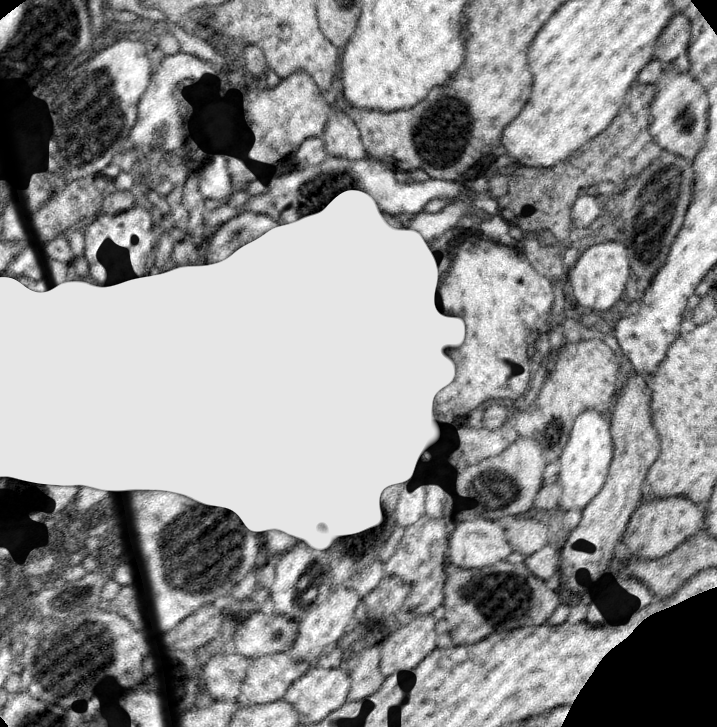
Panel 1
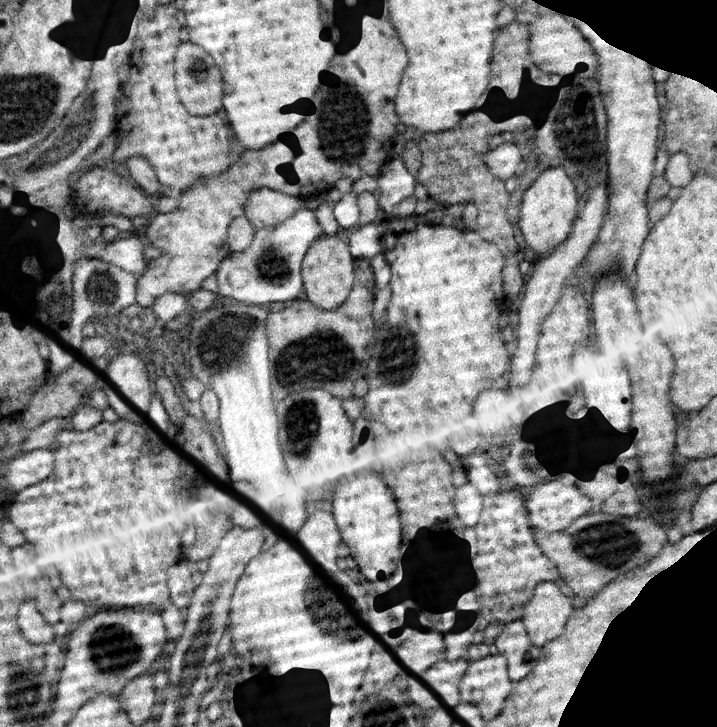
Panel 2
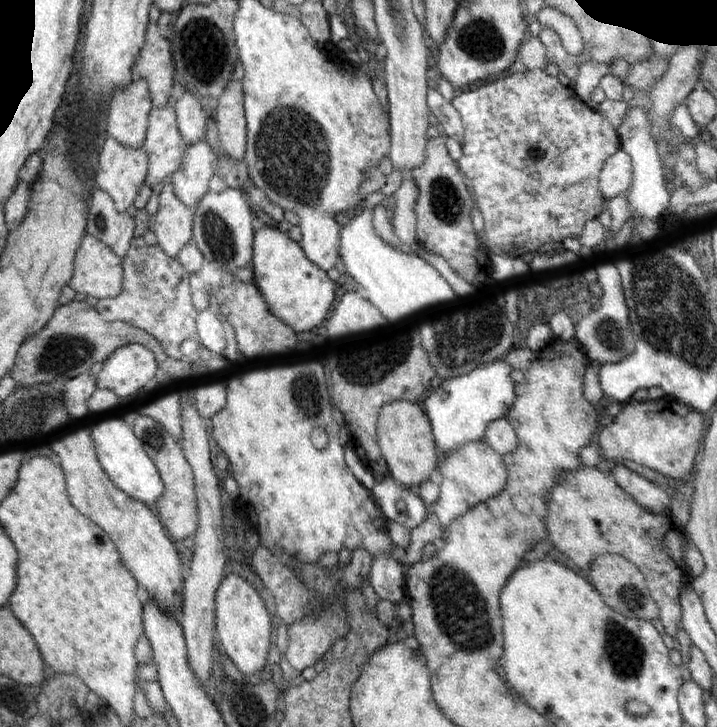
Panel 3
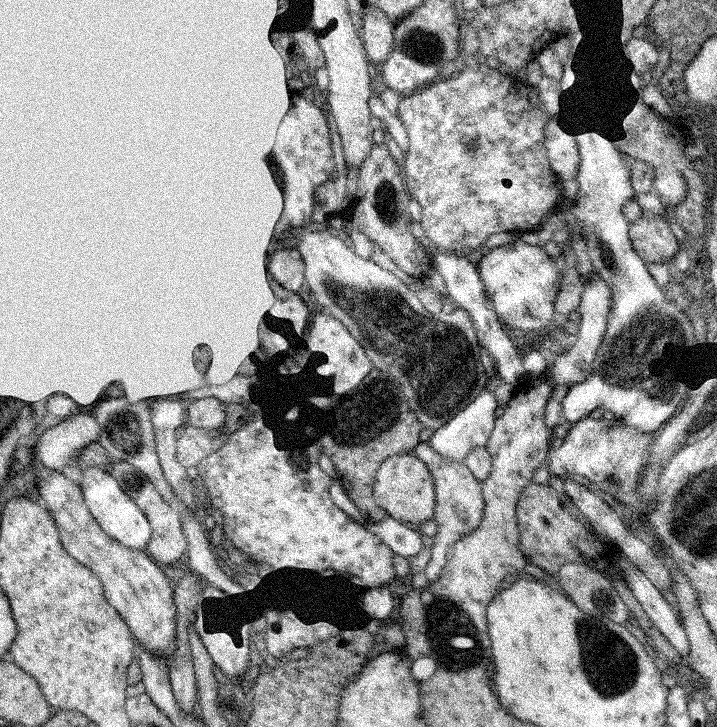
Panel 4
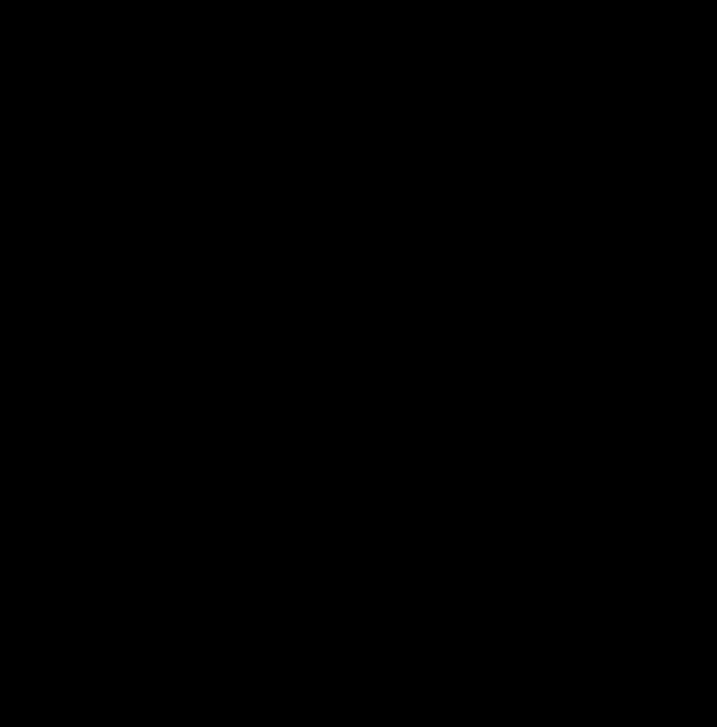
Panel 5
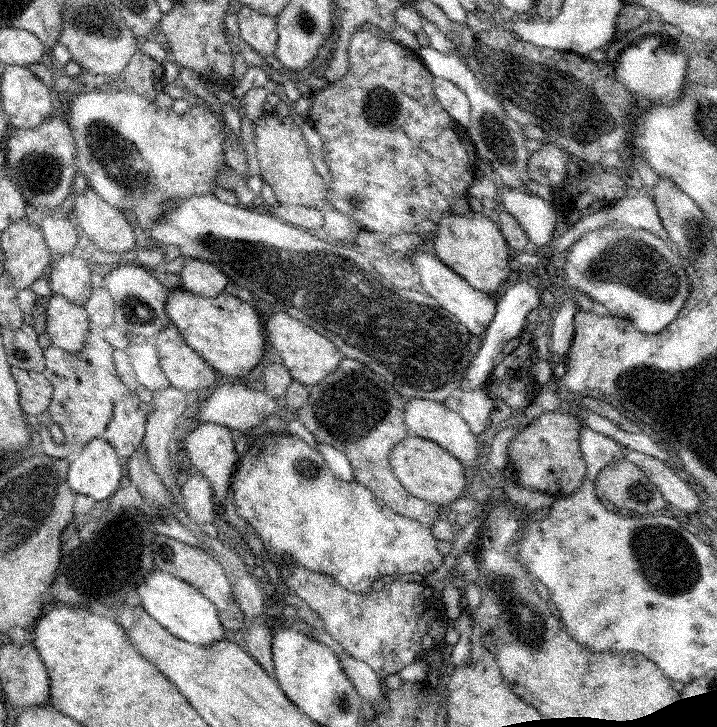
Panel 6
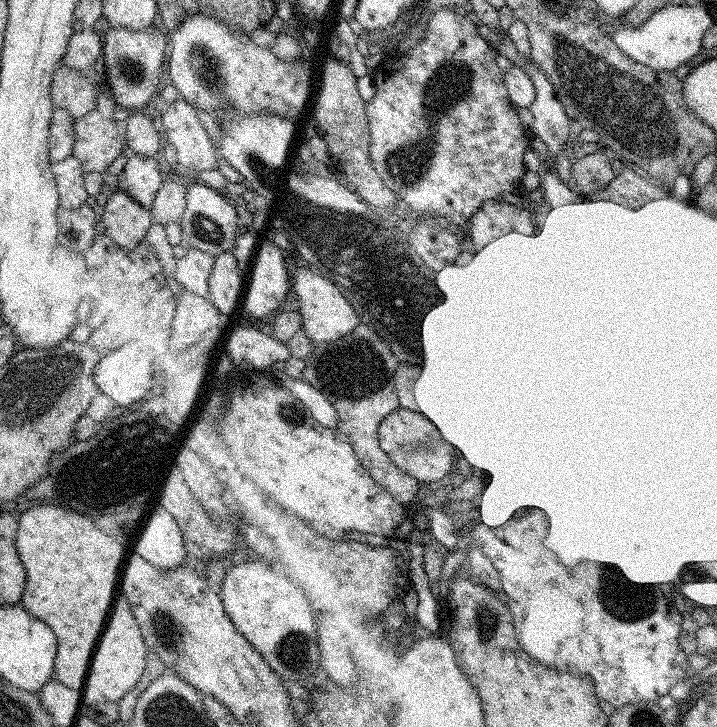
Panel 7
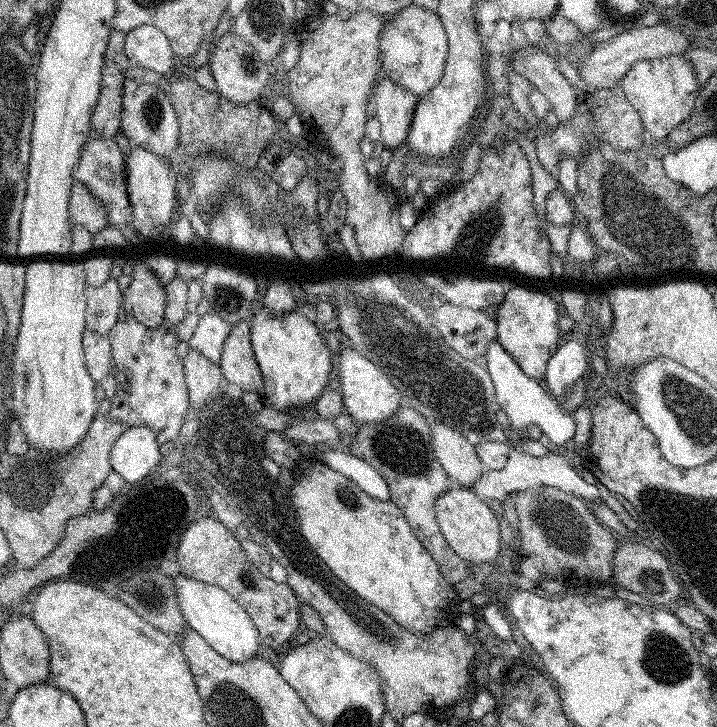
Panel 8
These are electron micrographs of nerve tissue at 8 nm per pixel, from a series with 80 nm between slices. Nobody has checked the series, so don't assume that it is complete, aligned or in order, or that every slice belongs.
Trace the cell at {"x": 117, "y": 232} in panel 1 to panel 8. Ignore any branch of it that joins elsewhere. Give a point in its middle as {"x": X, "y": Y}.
{"x": 527, "y": 325}

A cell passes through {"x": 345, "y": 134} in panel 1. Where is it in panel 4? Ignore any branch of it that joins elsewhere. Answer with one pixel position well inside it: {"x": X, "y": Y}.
{"x": 460, "y": 502}

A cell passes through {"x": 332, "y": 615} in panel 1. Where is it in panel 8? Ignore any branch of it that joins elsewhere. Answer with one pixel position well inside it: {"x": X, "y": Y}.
{"x": 146, "y": 298}

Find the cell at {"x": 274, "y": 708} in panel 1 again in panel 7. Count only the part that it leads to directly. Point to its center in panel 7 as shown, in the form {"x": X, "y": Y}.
{"x": 62, "y": 130}

